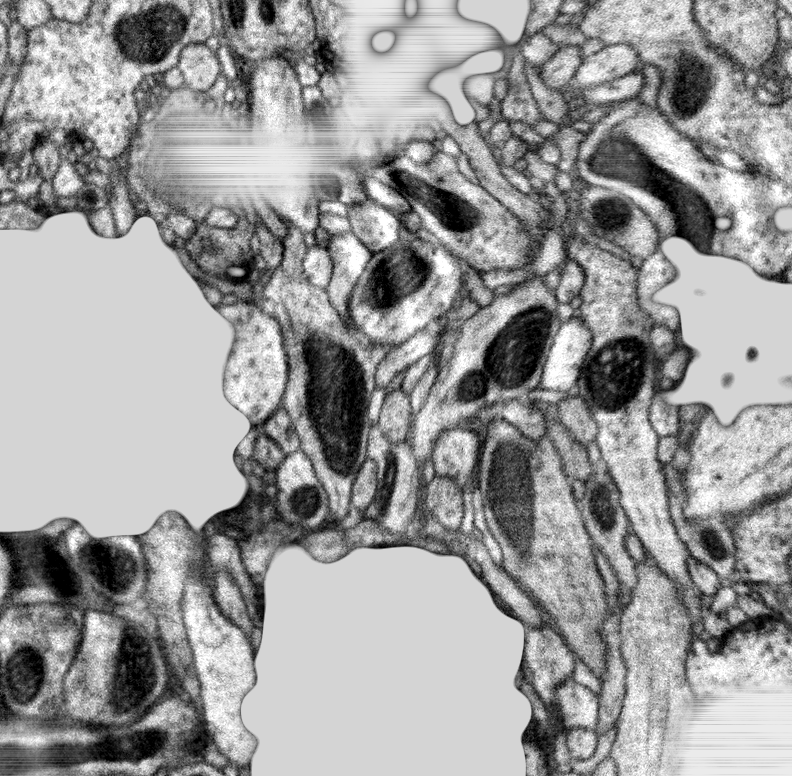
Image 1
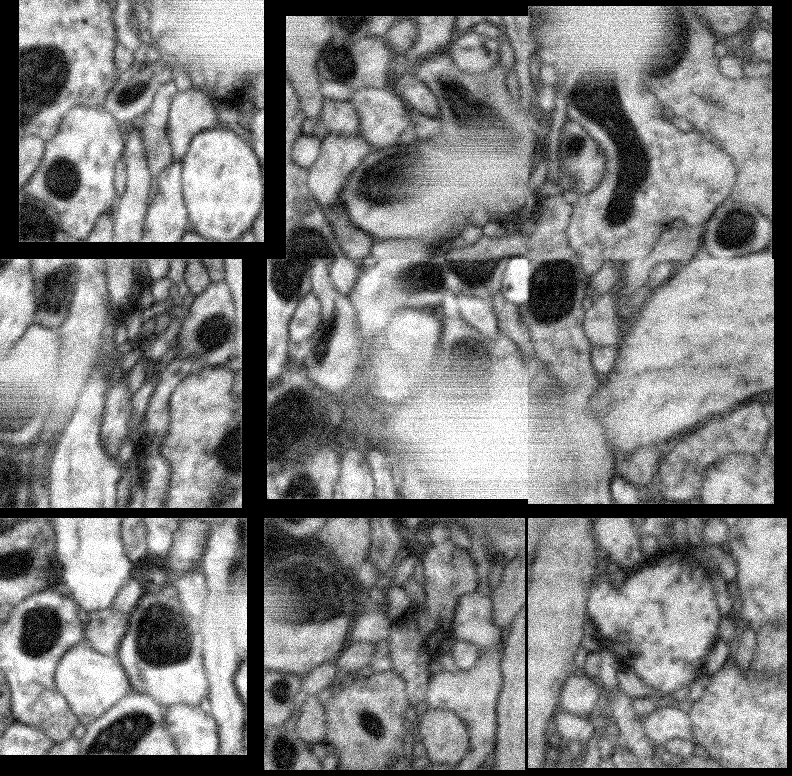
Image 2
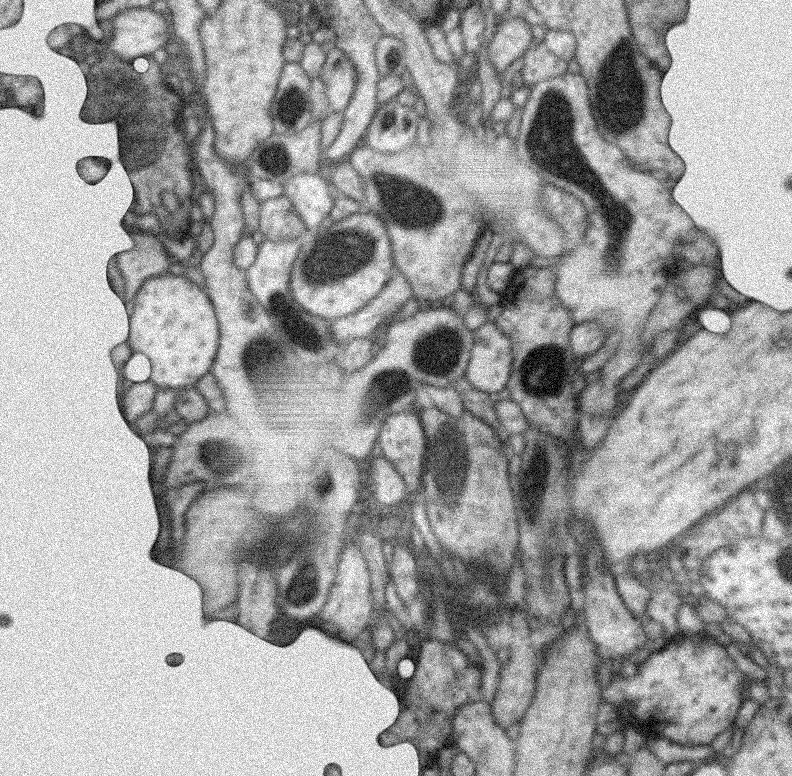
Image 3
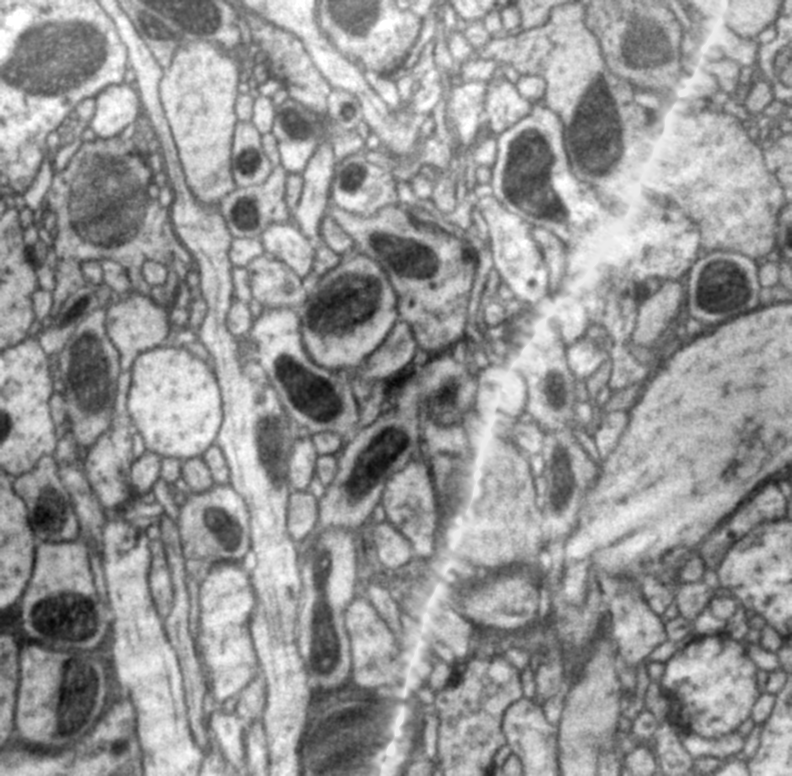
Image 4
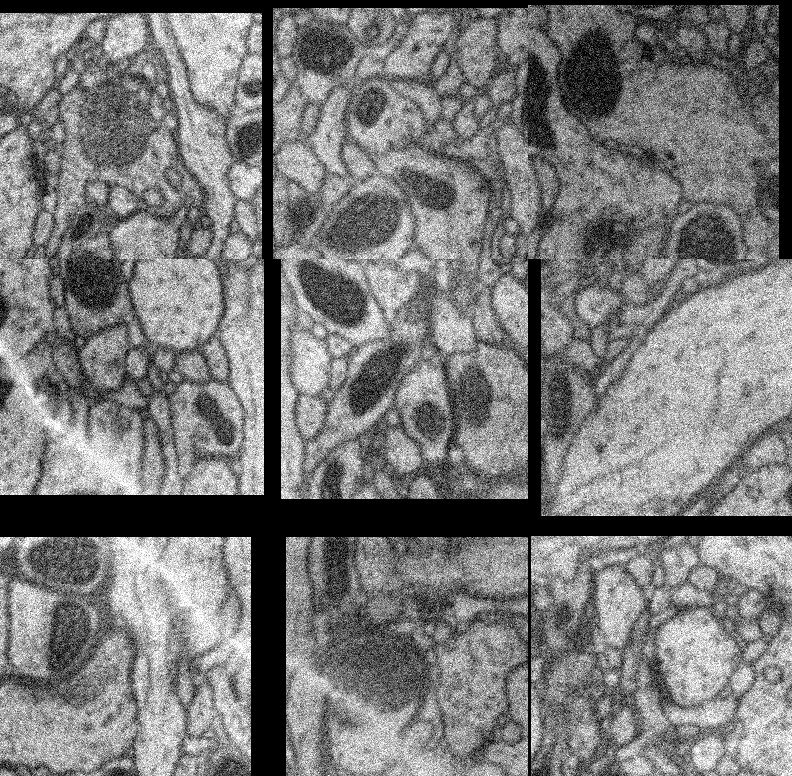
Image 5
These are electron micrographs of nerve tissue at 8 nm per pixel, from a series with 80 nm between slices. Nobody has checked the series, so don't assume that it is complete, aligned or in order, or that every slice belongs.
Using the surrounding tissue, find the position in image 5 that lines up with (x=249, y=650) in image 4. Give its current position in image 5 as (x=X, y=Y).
(x=225, y=585)

